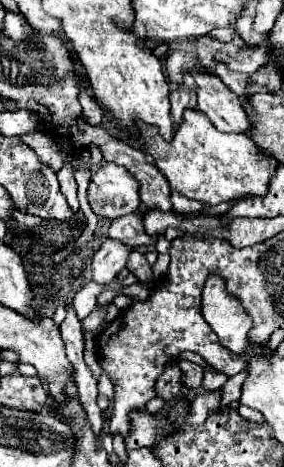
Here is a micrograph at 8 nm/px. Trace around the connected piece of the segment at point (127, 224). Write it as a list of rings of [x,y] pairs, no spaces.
[[[138,209],[134,213],[130,213],[130,215],[114,219],[110,229],[108,229],[108,237],[110,239],[120,239],[120,241],[124,241],[130,247],[158,243],[158,239],[160,239],[158,235],[148,235],[146,233],[142,217],[144,217],[144,211]]]

